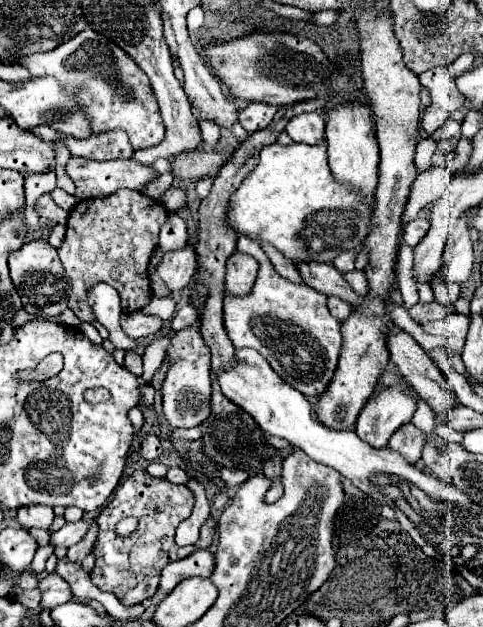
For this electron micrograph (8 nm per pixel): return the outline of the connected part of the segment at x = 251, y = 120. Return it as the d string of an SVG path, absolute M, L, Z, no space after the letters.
M250 103L246 109L242 109L238 113L238 123L248 133L254 133L254 131L264 129L266 125L270 125L270 121L272 121L276 111L278 111L276 107L270 107L266 103Z

